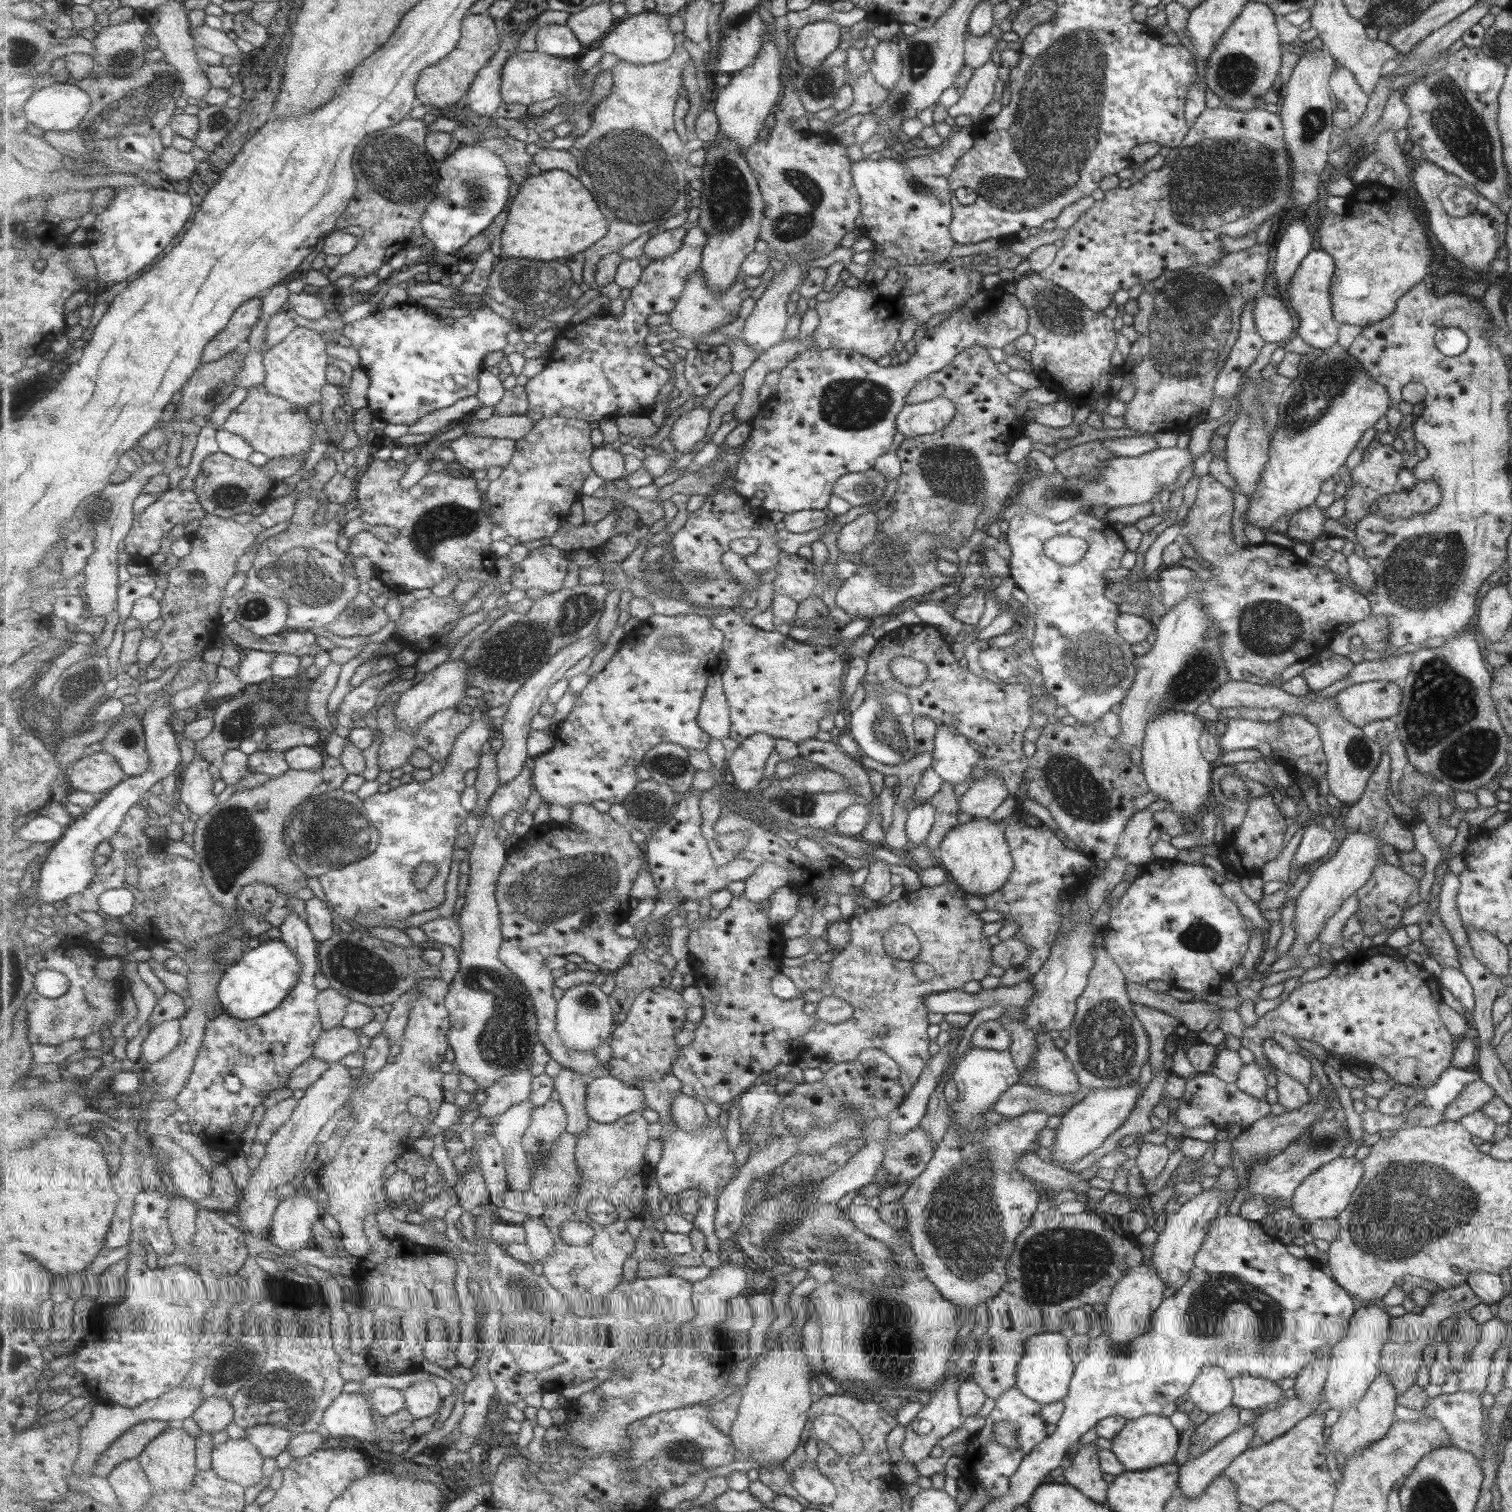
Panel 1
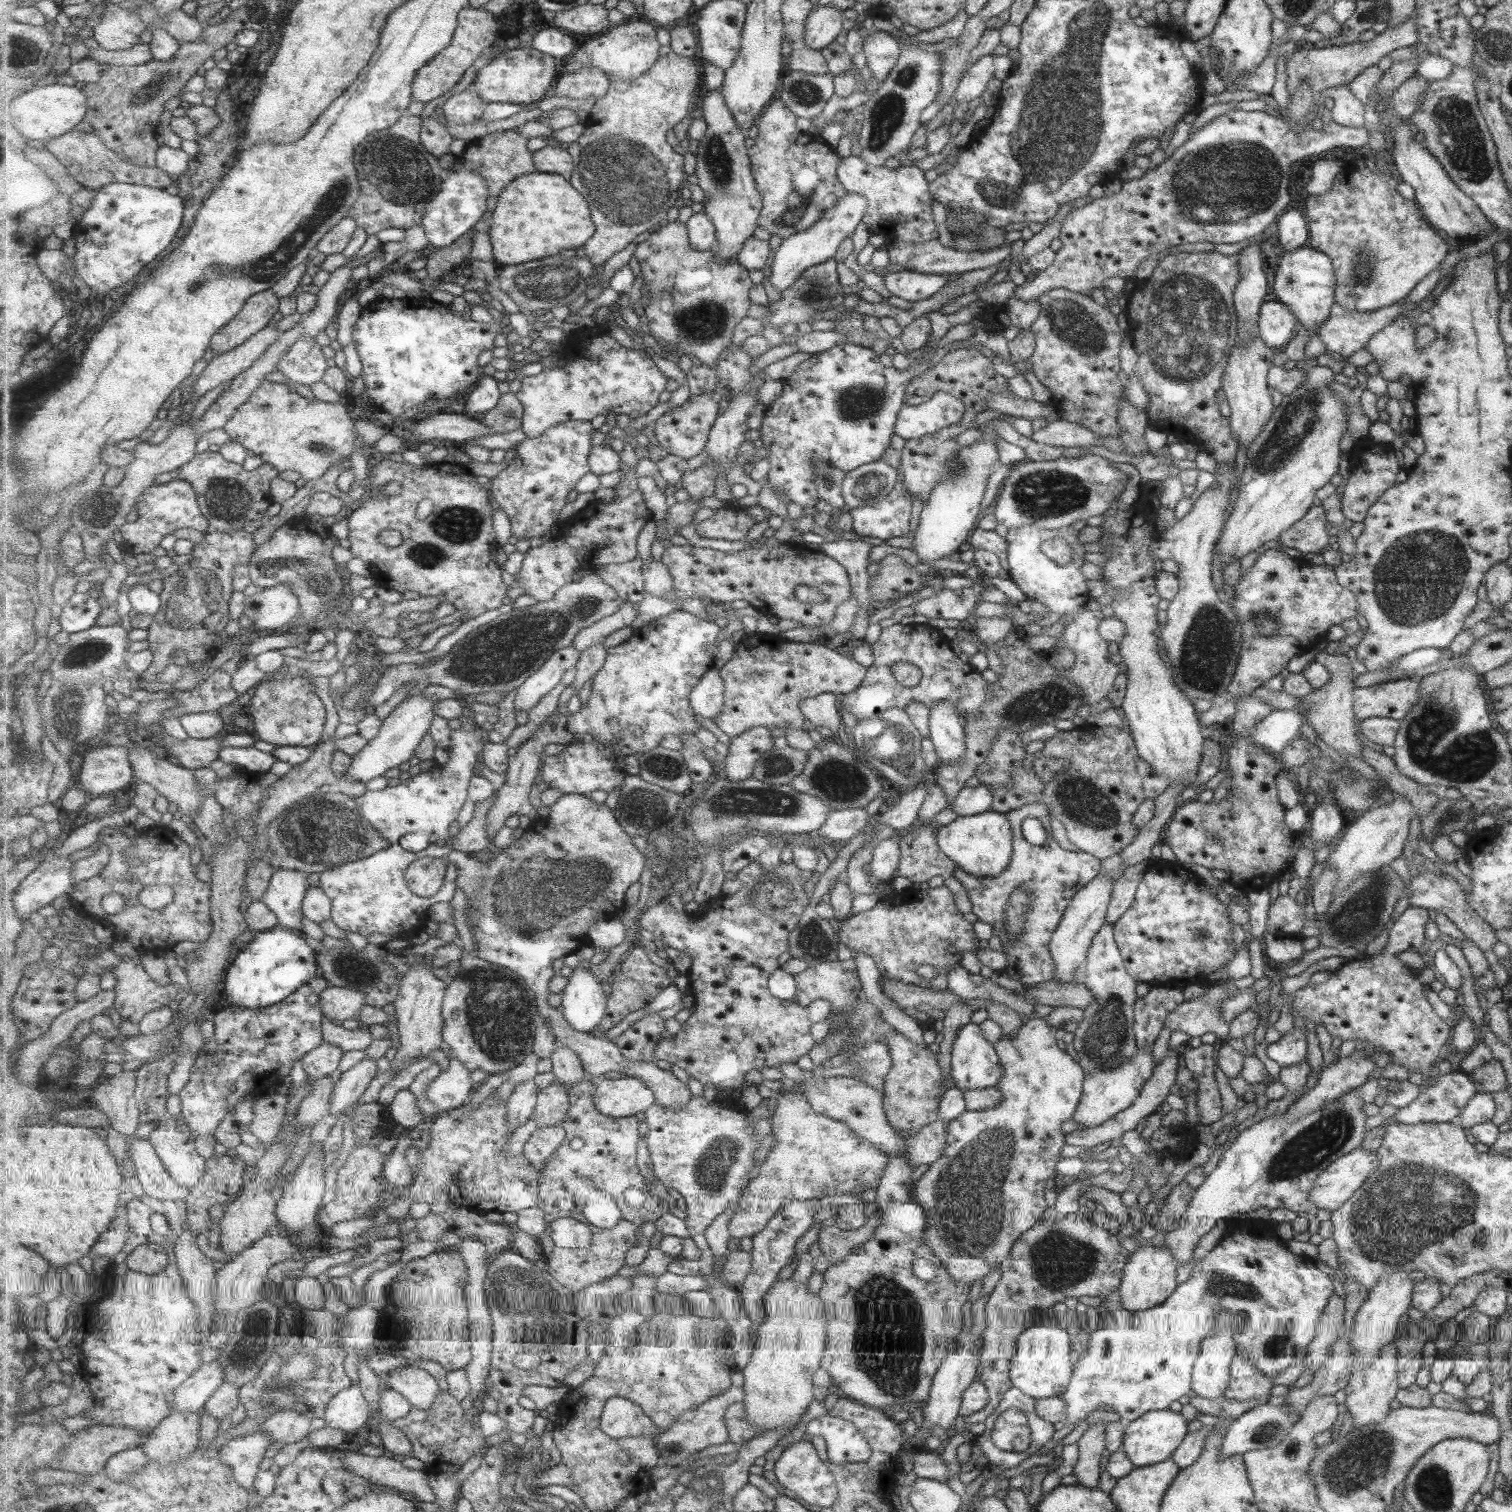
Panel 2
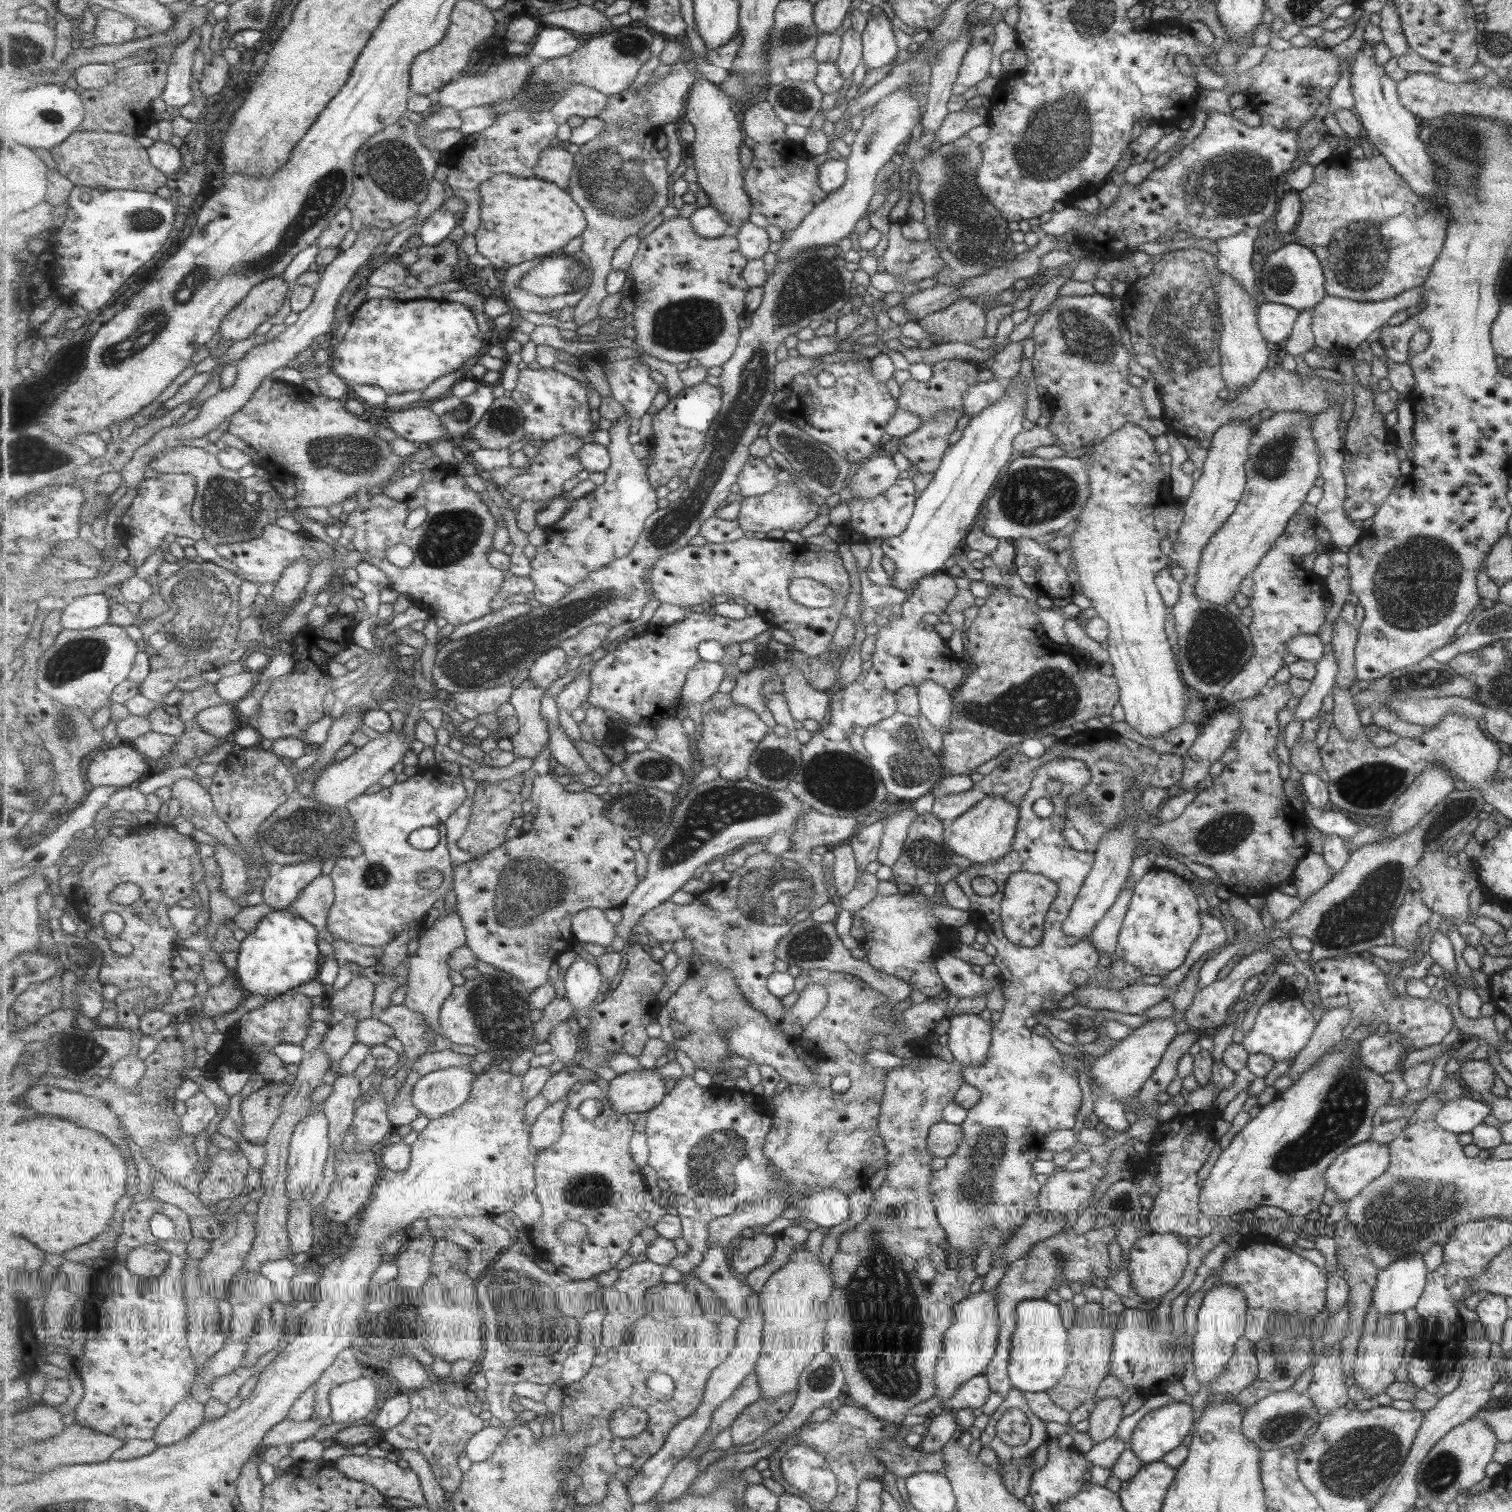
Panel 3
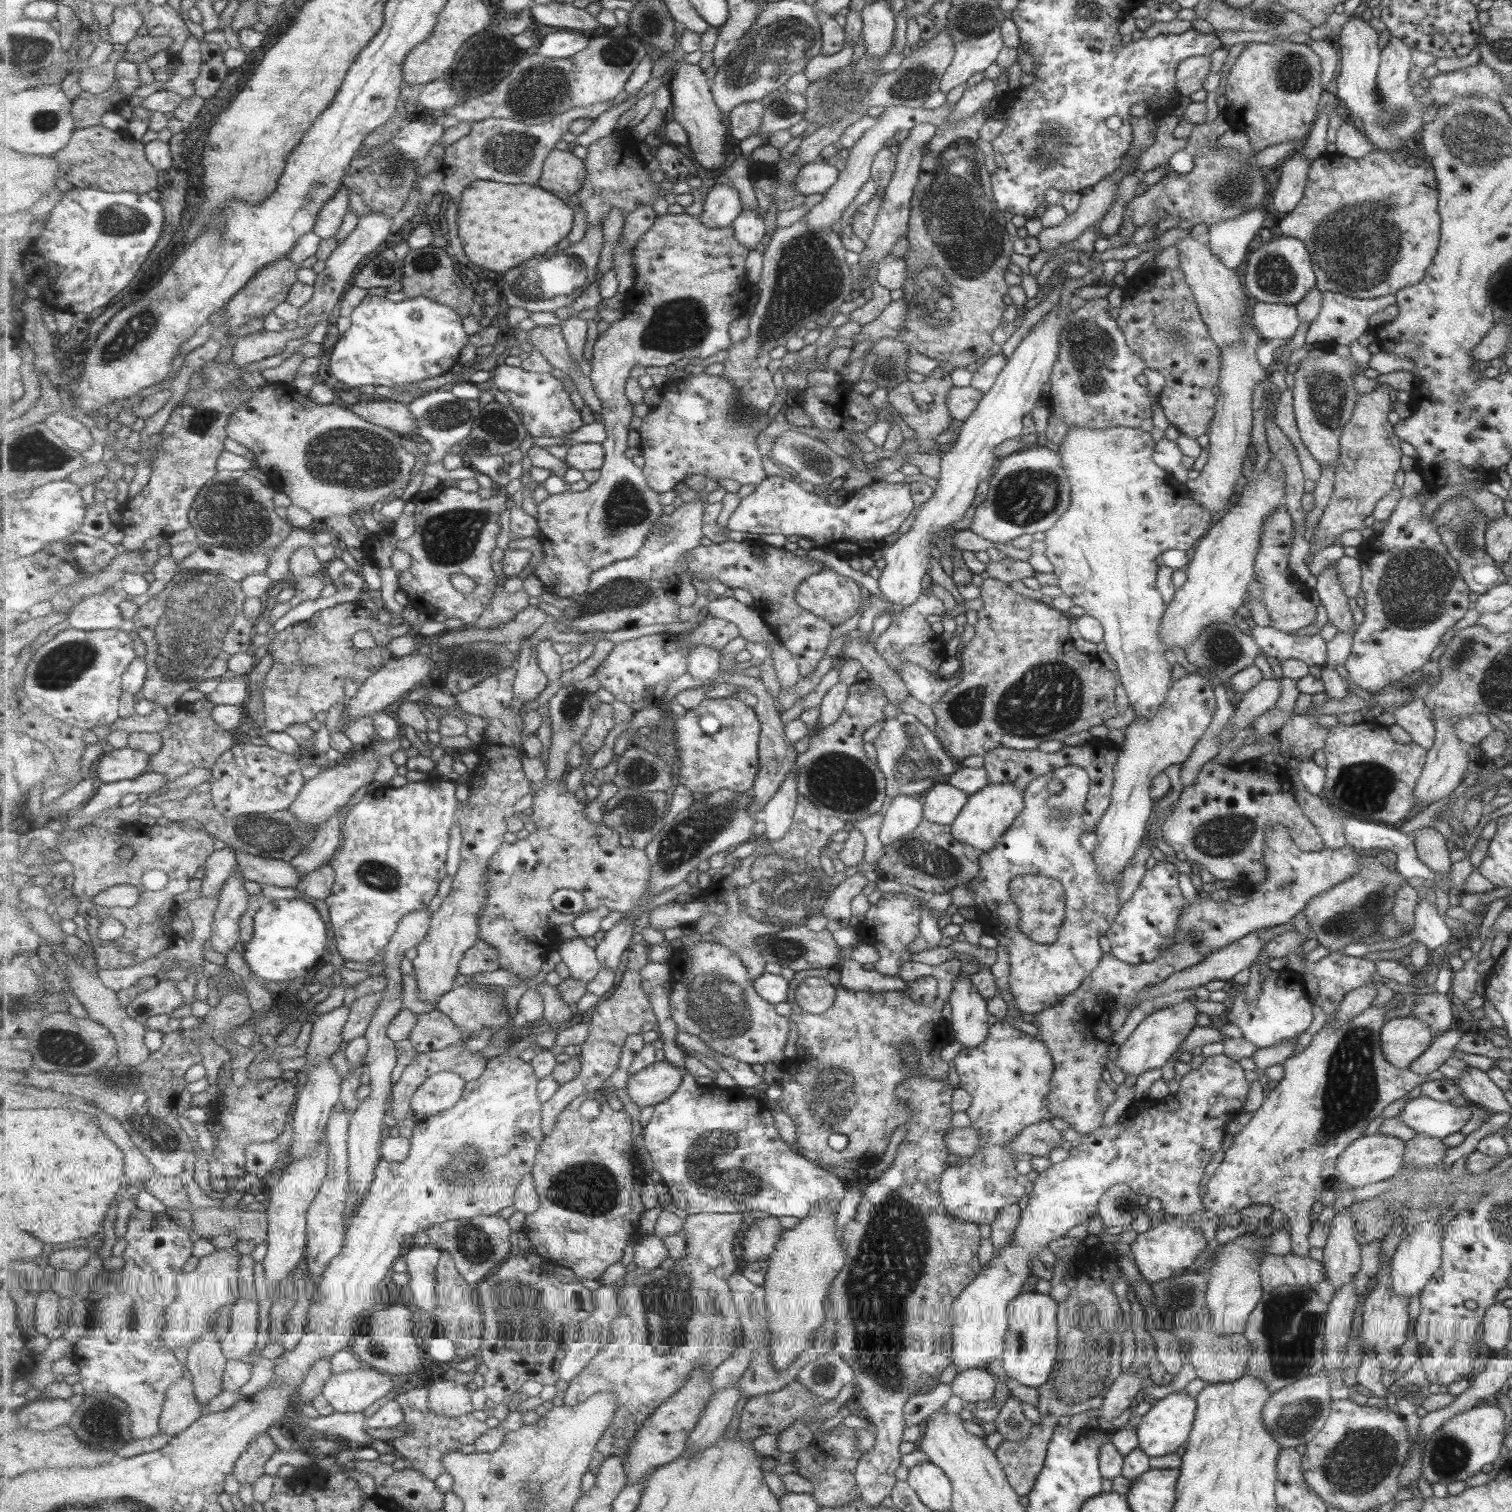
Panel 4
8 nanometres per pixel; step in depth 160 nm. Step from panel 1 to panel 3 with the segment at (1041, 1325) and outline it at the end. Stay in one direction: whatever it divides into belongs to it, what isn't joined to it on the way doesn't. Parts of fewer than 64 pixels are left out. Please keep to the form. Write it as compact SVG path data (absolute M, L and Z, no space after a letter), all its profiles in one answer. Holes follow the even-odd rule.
M1109 1227L1095 1230L1090 1229L1085 1234L1075 1234L1073 1230L1059 1232L1045 1241L1035 1244L1027 1255L1009 1263L999 1285L993 1290L995 1292L996 1311L1000 1321L998 1331L998 1342L996 1352L985 1368L983 1375L988 1380L991 1394L988 1395L987 1402L977 1412L971 1408L959 1408L954 1412L955 1423L960 1430L966 1430L972 1426L975 1414L993 1414L997 1407L1004 1401L1007 1393L1013 1388L1009 1382L1007 1367L1009 1355L1011 1354L1012 1332L1016 1326L1016 1305L1023 1300L1045 1300L1046 1292L1056 1290L1060 1286L1059 1277L1066 1281L1078 1283L1081 1287L1093 1286L1091 1279L1097 1277L1107 1278L1111 1272L1108 1268L1109 1257L1107 1244L1115 1240L1115 1233Z

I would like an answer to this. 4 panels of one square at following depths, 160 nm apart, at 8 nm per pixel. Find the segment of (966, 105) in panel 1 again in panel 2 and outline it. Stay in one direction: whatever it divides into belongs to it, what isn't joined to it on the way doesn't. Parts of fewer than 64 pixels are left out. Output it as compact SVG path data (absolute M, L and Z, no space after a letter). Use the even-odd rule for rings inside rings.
M993 54L980 56L962 74L957 88L954 90L953 100L959 102L969 102L977 100L977 96L986 99L987 92L985 84L993 80Z

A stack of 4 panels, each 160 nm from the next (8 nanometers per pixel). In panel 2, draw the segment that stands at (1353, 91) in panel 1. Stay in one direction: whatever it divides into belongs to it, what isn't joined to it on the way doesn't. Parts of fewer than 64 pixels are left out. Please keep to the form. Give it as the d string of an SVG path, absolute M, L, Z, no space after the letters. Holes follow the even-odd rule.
M1342 84L1335 88L1325 89L1319 93L1320 98L1329 97L1331 121L1341 126L1359 128L1363 124L1363 105Z

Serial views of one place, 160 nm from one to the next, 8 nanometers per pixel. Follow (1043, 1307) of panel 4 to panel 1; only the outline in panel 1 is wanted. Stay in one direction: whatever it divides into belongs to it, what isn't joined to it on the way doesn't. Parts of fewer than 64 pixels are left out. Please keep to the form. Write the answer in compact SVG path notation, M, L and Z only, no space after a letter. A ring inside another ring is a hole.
M1044 1332L1028 1336L1024 1340L1024 1353L1016 1368L1014 1386L1020 1389L1029 1400L1037 1401L1040 1405L1060 1401L1068 1394L1068 1384L1073 1376L1073 1362L1067 1352L1065 1336L1059 1332Z

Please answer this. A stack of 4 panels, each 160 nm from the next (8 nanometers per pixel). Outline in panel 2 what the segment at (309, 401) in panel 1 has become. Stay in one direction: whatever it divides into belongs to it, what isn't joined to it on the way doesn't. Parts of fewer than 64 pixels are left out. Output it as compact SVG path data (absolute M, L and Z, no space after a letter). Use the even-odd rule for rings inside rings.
M301 337L295 346L283 355L277 371L288 379L288 385L301 383L311 386L324 380L324 374L329 367L325 353L315 339Z

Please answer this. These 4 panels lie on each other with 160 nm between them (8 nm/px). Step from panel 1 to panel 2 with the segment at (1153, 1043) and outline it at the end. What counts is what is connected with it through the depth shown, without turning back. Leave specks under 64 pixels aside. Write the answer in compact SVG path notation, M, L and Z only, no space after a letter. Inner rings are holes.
M1230 979L1226 983L1226 986L1220 983L1205 986L1203 994L1183 1001L1166 1015L1163 1028L1169 1028L1169 1032L1184 1032L1189 1037L1201 1037L1207 1033L1213 1033L1217 1038L1227 1037L1228 1024L1223 1022L1222 1014L1218 1011L1222 1000L1228 996Z

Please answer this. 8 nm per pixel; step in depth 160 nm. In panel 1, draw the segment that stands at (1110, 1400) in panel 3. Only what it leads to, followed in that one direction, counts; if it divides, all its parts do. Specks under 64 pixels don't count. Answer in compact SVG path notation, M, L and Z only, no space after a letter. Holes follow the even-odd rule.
M1095 1441L1078 1448L1071 1464L1064 1470L1059 1470L1067 1485L1080 1489L1093 1502L1105 1502L1108 1484L1103 1479Z

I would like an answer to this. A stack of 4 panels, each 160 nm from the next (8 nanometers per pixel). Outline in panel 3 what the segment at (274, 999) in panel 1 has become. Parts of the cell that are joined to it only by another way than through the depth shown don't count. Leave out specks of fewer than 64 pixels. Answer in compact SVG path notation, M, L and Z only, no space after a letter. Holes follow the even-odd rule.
M272 910L259 922L257 930L247 935L237 956L236 977L249 994L280 994L307 984L320 975L318 928L292 910Z

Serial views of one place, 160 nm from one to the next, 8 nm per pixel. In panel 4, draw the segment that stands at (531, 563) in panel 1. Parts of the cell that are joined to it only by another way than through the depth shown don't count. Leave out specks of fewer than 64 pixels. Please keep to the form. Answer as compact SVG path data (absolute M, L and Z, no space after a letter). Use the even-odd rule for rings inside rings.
M687 213L680 214L664 214L657 217L655 224L651 226L649 230L637 241L636 247L634 248L633 264L636 268L636 284L633 290L635 290L635 296L637 298L631 298L629 302L629 308L625 308L625 315L621 320L612 322L610 327L598 336L596 344L594 346L594 354L591 362L591 375L593 386L597 396L601 398L603 403L603 414L604 426L607 431L607 438L602 442L605 451L604 465L602 466L602 477L596 483L590 485L585 491L573 492L563 491L561 493L552 494L545 500L537 505L537 516L538 523L541 529L541 539L544 558L541 560L541 564L537 565L537 571L535 576L543 582L545 586L549 586L549 593L555 594L558 597L573 598L575 595L584 596L588 591L590 580L592 579L593 573L601 570L601 567L613 565L618 561L628 560L637 556L637 554L643 549L644 544L648 541L649 533L652 532L656 522L664 515L663 508L661 505L661 498L659 493L653 490L648 483L648 477L645 476L644 469L639 468L633 464L633 460L625 456L625 450L629 448L627 440L629 440L629 426L631 426L631 420L633 420L633 404L626 393L626 383L630 378L631 370L633 366L669 366L669 364L675 364L682 358L709 358L713 354L719 354L721 351L729 351L733 346L731 344L731 334L729 334L729 326L731 322L750 314L749 306L751 304L751 296L753 290L753 284L748 280L747 276L747 260L751 254L751 250L747 245L741 244L740 240L737 240L736 230L731 227L717 227L711 228L706 225L700 216L691 215Z

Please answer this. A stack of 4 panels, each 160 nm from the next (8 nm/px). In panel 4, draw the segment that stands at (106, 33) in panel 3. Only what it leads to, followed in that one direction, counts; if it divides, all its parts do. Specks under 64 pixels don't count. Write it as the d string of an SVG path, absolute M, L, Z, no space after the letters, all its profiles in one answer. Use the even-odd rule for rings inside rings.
M120 6L113 11L113 25L108 29L113 44L129 44L137 37L137 30L144 25L142 13L136 6Z

